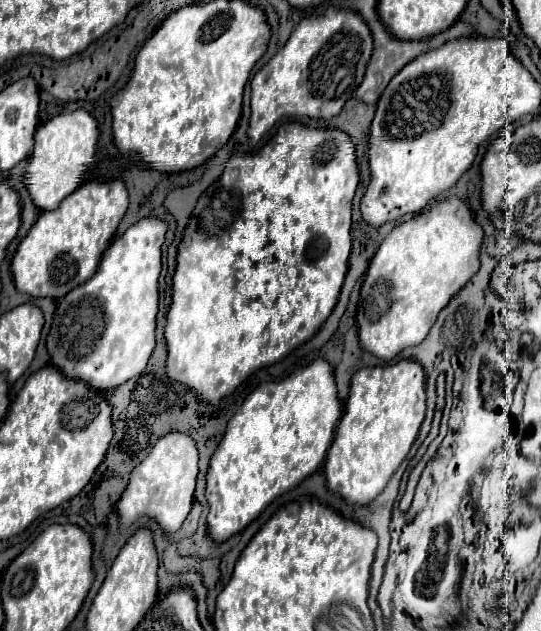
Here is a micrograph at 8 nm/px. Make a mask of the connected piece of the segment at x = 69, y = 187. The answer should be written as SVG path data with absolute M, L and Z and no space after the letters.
M87 111L61 113L37 127L33 151L25 167L25 185L33 203L41 209L57 209L59 203L81 185L81 175L95 161L97 121Z

